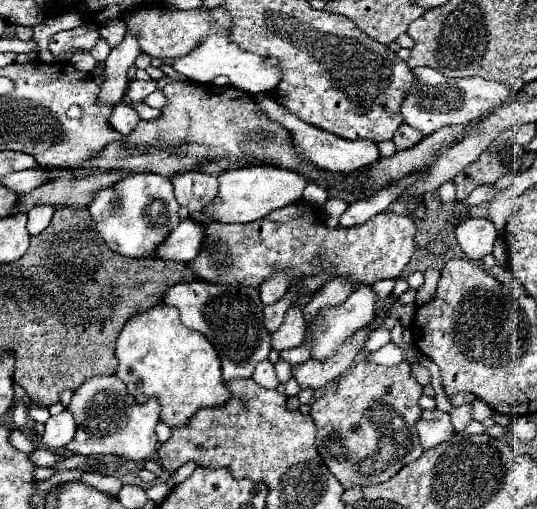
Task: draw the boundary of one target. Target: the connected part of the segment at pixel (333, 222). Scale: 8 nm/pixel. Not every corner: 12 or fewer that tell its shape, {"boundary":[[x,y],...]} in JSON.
{"boundary":[[329,198],[323,204],[323,216],[329,226],[337,226],[347,202]]}

